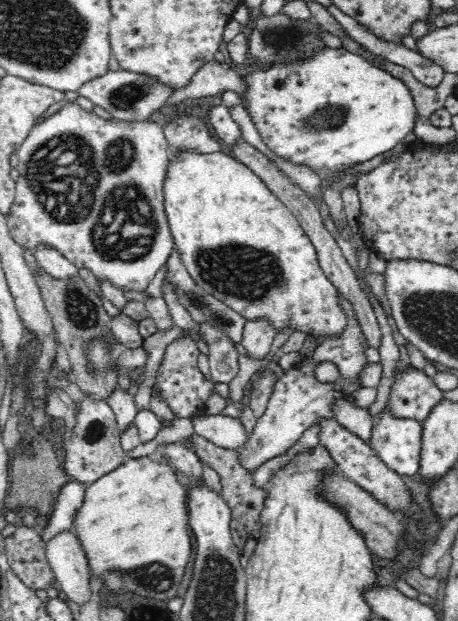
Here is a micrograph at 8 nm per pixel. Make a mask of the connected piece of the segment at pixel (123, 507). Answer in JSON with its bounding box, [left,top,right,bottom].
[73,457,193,599]

